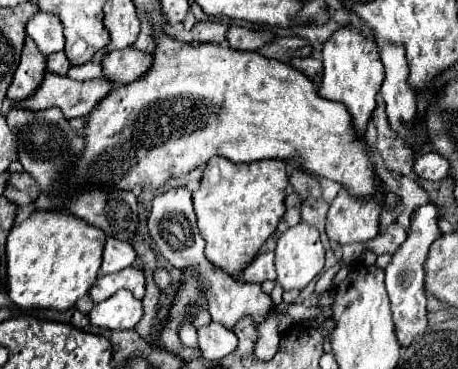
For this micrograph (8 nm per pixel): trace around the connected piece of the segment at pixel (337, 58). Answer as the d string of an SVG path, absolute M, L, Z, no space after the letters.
M344 27L344 29L336 31L324 43L322 63L324 63L324 77L322 77L318 95L322 99L332 99L332 101L346 105L346 109L352 117L354 131L358 137L362 137L366 131L366 123L370 121L370 115L376 107L376 93L380 91L380 85L384 79L384 67L382 67L374 39L366 39L354 27Z

